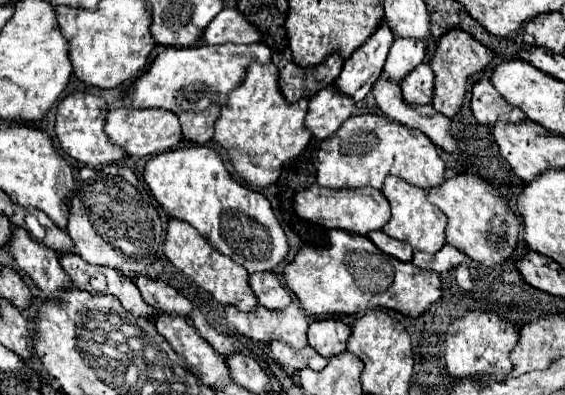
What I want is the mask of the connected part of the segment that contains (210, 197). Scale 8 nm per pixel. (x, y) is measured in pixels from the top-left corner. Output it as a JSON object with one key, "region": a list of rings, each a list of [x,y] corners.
{"region":[[[180,147],[174,151],[166,151],[160,155],[154,155],[146,167],[144,167],[144,181],[150,187],[154,199],[160,203],[160,207],[174,219],[190,223],[216,251],[230,257],[238,265],[242,265],[248,273],[258,271],[272,271],[278,263],[282,263],[288,257],[288,243],[284,229],[280,227],[278,219],[274,217],[274,211],[268,203],[268,199],[248,189],[246,185],[234,181],[230,173],[224,167],[222,157],[210,149],[210,147]]]}

